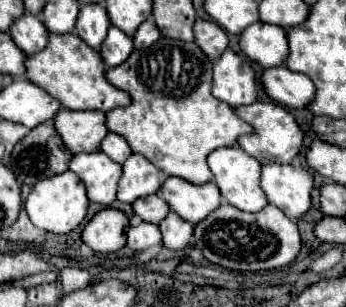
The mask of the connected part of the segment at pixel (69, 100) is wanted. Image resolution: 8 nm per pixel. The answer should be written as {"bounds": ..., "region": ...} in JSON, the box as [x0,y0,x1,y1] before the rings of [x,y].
{"bounds":[25,34,129,112],"region":[[[49,34],[45,50],[25,60],[25,76],[33,84],[41,86],[67,110],[101,110],[109,112],[119,106],[129,106],[127,92],[111,86],[105,80],[105,64],[93,48],[89,48],[77,34]]]}

